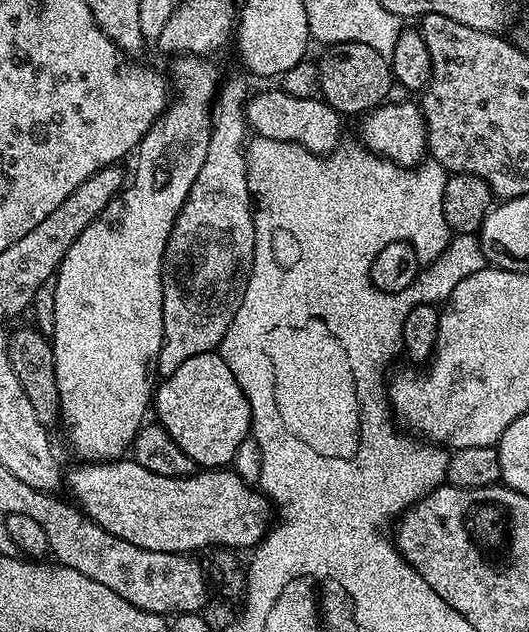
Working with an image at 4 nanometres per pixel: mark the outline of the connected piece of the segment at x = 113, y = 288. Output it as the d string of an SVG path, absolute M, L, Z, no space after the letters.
M178 55L173 58L174 61L174 81L176 86L176 92L173 94L172 100L167 104L165 111L161 117L156 118L153 127L142 136L142 142L138 145L136 150L136 158L138 157L138 166L134 169L134 182L127 184L125 188L119 192L118 196L113 197L109 203L104 207L104 211L100 211L100 215L92 223L88 223L88 227L84 227L84 231L80 231L80 235L76 239L76 243L72 243L72 247L68 247L68 251L64 255L64 259L58 265L58 271L56 274L56 323L54 324L54 331L52 334L52 344L54 347L54 366L56 367L56 387L58 388L58 407L60 410L61 420L66 420L66 437L70 440L70 445L79 453L79 458L85 459L90 463L101 463L109 461L111 459L118 459L123 456L122 453L131 448L134 444L134 436L138 434L138 430L142 428L144 422L147 420L146 409L148 413L148 406L152 401L152 385L150 389L150 373L152 377L152 370L155 368L158 352L162 346L162 336L164 335L164 311L162 310L162 260L164 259L164 251L166 250L166 244L168 243L168 235L172 231L172 227L176 223L176 219L180 215L180 211L184 207L184 203L188 199L188 191L192 191L192 183L196 183L196 175L200 175L200 167L204 167L204 155L208 155L208 139L210 138L210 126L212 124L212 106L216 101L216 94L220 89L220 74L218 75L218 69L213 65L213 60L207 59L202 55Z

